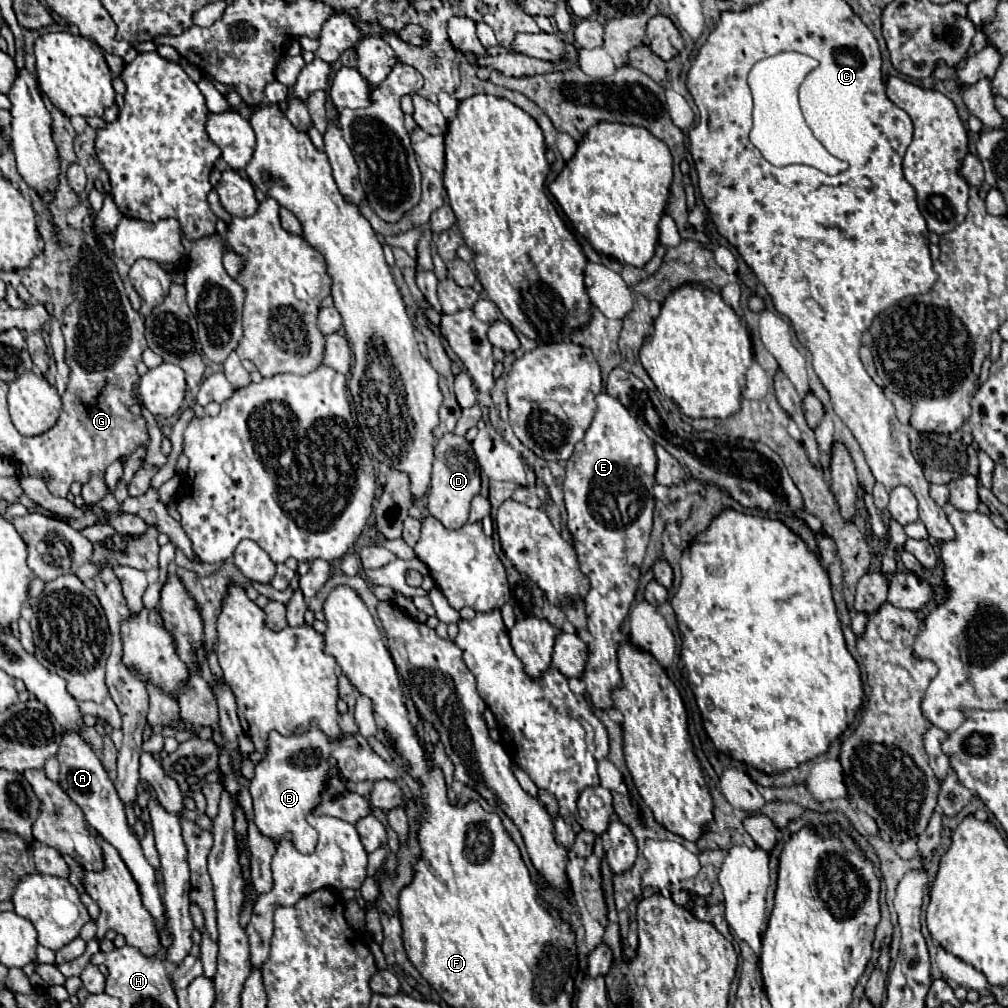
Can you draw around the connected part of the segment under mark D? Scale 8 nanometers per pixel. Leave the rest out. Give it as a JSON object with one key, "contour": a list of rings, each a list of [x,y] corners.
{"contour":[[[450,434],[436,442],[434,446],[434,466],[432,466],[432,482],[428,494],[428,510],[434,518],[438,518],[444,528],[458,530],[468,522],[468,510],[472,498],[480,492],[480,468],[474,460],[470,442],[462,436]]]}

